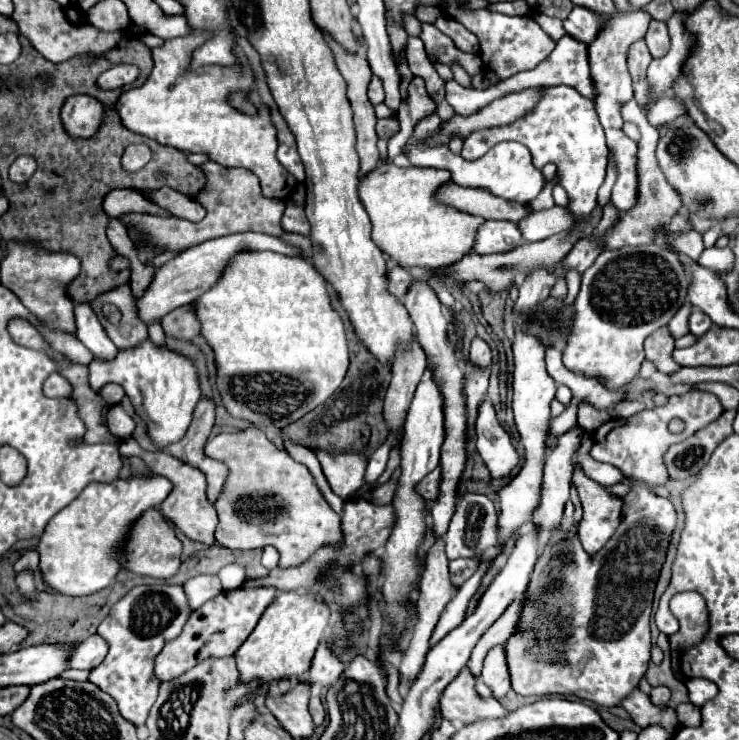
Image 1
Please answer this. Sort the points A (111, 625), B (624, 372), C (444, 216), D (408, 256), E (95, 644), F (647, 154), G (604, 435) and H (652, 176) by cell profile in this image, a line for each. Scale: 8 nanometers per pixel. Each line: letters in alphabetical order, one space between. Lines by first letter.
A
B
C D
E
F H
G

